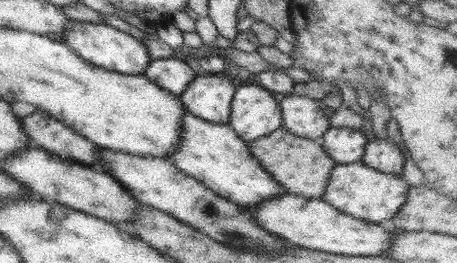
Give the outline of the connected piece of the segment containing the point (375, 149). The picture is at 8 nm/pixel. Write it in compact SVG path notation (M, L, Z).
M373 137L373 140L366 144L362 161L372 169L395 175L402 173L406 162L402 145L393 139L389 141L389 137Z

